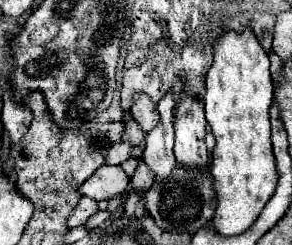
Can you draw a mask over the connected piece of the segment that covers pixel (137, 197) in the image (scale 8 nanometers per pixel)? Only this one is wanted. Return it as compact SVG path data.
M130 192L128 200L126 200L126 214L128 216L142 216L146 212L146 206L142 204L142 196L144 192Z

